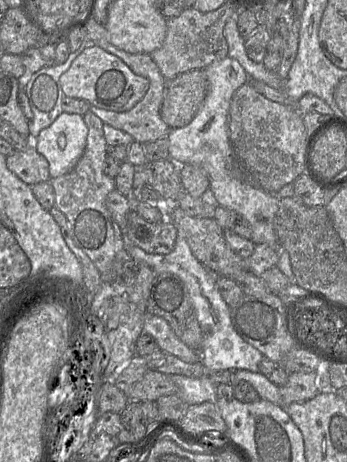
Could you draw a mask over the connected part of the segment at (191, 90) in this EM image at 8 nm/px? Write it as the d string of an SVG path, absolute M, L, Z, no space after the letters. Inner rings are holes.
M194 69L166 80L160 116L170 129L189 124L204 104L208 80L204 69Z

